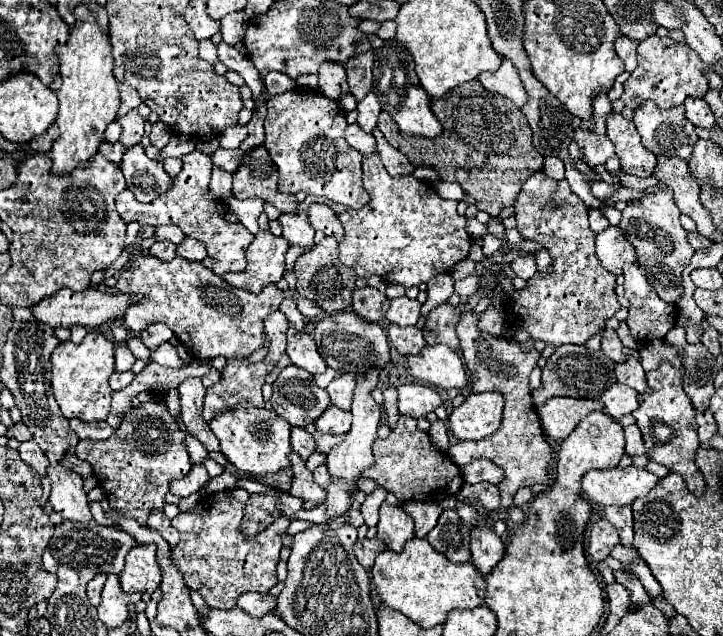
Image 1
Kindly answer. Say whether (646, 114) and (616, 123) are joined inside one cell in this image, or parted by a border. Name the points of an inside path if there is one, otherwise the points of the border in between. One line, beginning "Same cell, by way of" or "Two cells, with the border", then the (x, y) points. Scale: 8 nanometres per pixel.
Two cells, with the border (632, 119), (635, 122), (635, 127), (639, 132), (643, 145), (649, 151), (651, 151), (651, 153), (654, 153), (657, 156)

